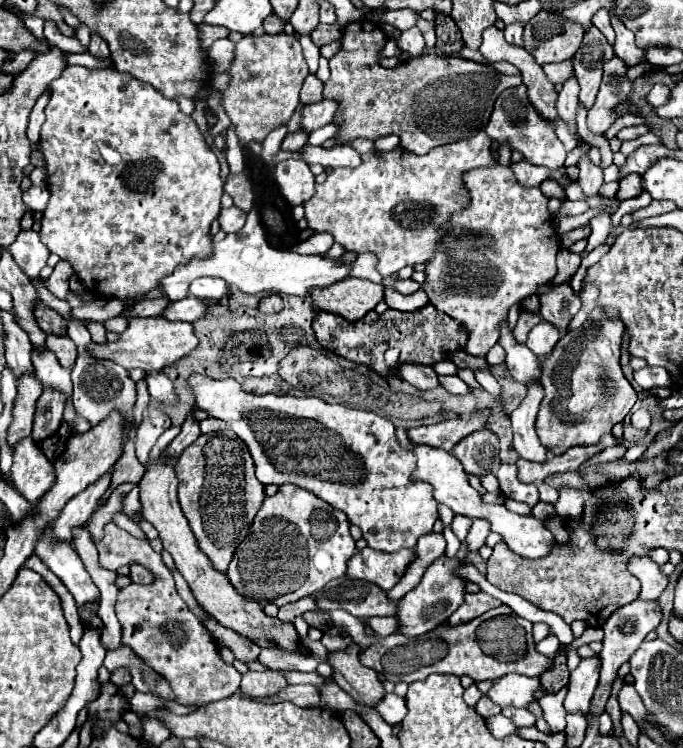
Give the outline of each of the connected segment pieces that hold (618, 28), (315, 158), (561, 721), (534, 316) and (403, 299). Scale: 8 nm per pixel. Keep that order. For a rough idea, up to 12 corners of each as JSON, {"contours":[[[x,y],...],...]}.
{"contours":[[[609,9],[611,25],[617,33],[615,55],[627,65],[637,65],[645,57],[639,51],[631,31],[615,13]],[[349,143],[333,149],[305,145],[307,165],[357,167],[359,153]],[[567,687],[543,693],[539,705],[551,731],[565,729]],[[529,309],[519,311],[515,339],[525,343],[541,315]],[[385,287],[385,303],[397,311],[427,305],[427,293],[417,289],[401,295]]]}

